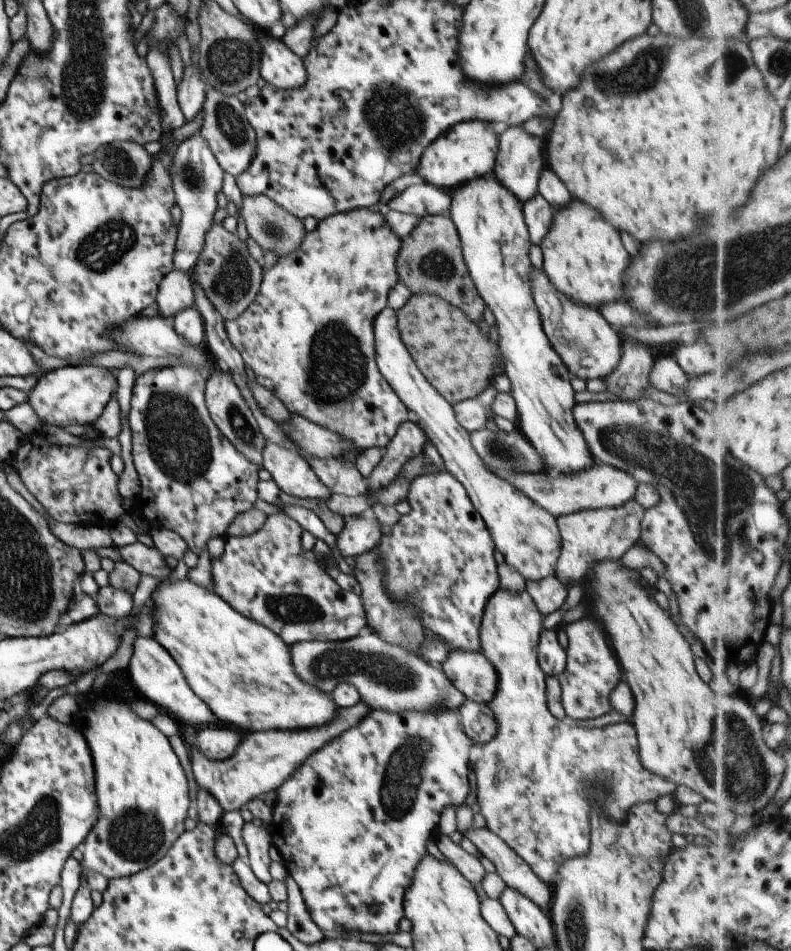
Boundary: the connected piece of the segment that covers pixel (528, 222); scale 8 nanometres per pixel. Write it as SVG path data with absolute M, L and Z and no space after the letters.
M535 194L523 204L523 218L525 218L525 226L529 232L531 244L541 242L541 238L545 236L545 232L550 227L552 216L552 206L545 202L539 194Z

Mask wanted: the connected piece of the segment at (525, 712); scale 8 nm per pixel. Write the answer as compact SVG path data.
M498 587L498 590L487 599L481 617L478 637L479 651L483 653L492 664L498 680L495 694L488 702L489 708L496 720L496 735L490 741L481 744L483 745L481 746L481 757L471 766L471 770L475 775L475 786L477 790L476 803L479 805L479 812L485 819L485 827L503 840L509 848L512 848L515 854L520 856L525 864L529 865L529 868L535 873L535 876L550 888L550 885L555 879L556 870L563 861L573 858L574 856L581 856L587 852L587 846L589 846L590 841L590 822L589 818L587 818L587 816L589 816L587 812L591 812L593 808L599 807L600 811L603 811L605 816L611 817L616 821L621 821L626 816L626 812L629 811L634 804L645 801L655 802L662 794L672 795L676 784L663 777L654 775L652 772L643 768L638 757L638 744L635 742L635 730L633 730L633 725L630 722L625 721L623 723L608 724L601 728L580 728L569 726L564 720L560 721L554 716L551 716L546 705L546 696L544 693L545 674L539 668L537 660L537 643L540 632L543 630L541 627L541 620L543 620L543 616L537 610L535 604L532 603L531 597L526 589L519 592L509 592Z

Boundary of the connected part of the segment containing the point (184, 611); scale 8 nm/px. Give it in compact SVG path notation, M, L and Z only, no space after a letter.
M185 577L185 578L184 578L184 579L183 579L183 580L182 580L182 581L170 581L170 580L169 580L169 579L165 579L165 580L164 580L164 581L161 581L161 582L160 582L160 583L159 583L159 584L157 584L157 586L156 586L156 587L155 587L155 588L154 588L154 591L153 591L153 592L152 592L152 595L151 595L151 596L150 596L150 598L149 598L149 600L148 600L148 601L147 601L147 602L151 602L151 603L152 603L152 608L153 608L153 609L154 609L154 630L153 630L153 632L152 632L152 637L153 637L153 638L154 638L154 639L155 639L155 640L156 640L156 641L157 641L157 642L158 642L158 643L159 643L159 644L160 644L160 645L161 645L161 646L162 646L162 647L163 647L163 648L164 648L164 649L165 649L165 650L166 650L166 651L167 651L167 652L168 652L168 653L169 653L169 656L171 656L171 658L172 658L172 659L173 659L173 660L174 660L174 661L175 661L175 664L178 664L178 667L179 667L179 670L180 670L180 671L181 671L181 672L182 672L182 673L183 673L183 676L184 676L184 679L185 679L185 680L186 680L186 683L187 683L187 684L188 684L188 685L189 685L189 688L190 688L190 689L191 689L191 690L192 690L192 691L193 691L193 692L194 692L194 693L195 693L195 696L198 696L198 697L199 697L199 698L200 698L200 699L201 699L201 700L202 700L202 701L203 701L203 702L204 702L204 703L205 703L205 704L206 704L206 705L207 705L207 708L210 708L210 709L211 709L211 712L212 712L212 713L213 713L213 716L214 716L214 718L215 718L215 719L216 719L216 720L217 720L217 721L218 721L218 722L219 722L219 724L220 724L220 725L222 725L222 726L223 726L223 724L221 724L221 722L225 722L225 724L227 724L227 726L233 726L233 728L239 728L239 730L245 730L245 732L259 732L259 730L297 730L297 728L313 728L313 726L315 726L315 727L320 727L320 726L323 726L323 724L327 724L327 722L329 722L329 721L330 721L330 720L331 720L331 719L334 719L334 718L335 718L335 717L336 717L336 716L337 716L337 715L338 715L338 710L339 710L339 708L338 708L338 707L337 707L337 706L336 706L336 705L335 705L335 704L334 704L334 702L333 702L333 700L332 700L332 698L331 698L331 697L330 697L330 695L326 695L326 694L319 694L319 692L317 692L317 690L315 690L315 688L311 688L311 686L305 686L305 684L303 684L303 682L299 682L299 680L297 680L297 676L295 676L295 674L293 674L293 668L291 668L291 660L289 660L289 650L287 650L287 646L285 646L285 644L283 644L283 642L281 642L281 640L279 640L279 638L277 638L277 636L275 636L275 634L273 634L273 632L271 632L271 630L267 630L267 628L263 628L263 626L259 626L259 624L255 624L255 622L253 622L253 621L252 621L252 620L249 620L249 619L248 619L248 618L247 618L247 617L244 617L244 616L241 616L241 614L239 614L239 613L238 613L238 612L237 612L237 611L236 611L236 610L235 610L235 609L232 609L232 608L231 608L231 607L230 607L230 606L229 606L229 605L228 605L228 604L227 604L227 603L226 603L226 602L225 602L225 601L224 601L224 600L223 600L223 599L222 599L222 598L219 598L219 595L216 595L216 594L215 594L215 593L213 593L213 592L211 592L211 591L210 591L210 590L207 590L207 589L206 589L206 588L203 588L203 587L202 587L202 586L197 586L197 585L196 585L196 584L193 584L193 583L191 583L191 582L190 582L190 580L189 580L189 579L188 579L188 577Z

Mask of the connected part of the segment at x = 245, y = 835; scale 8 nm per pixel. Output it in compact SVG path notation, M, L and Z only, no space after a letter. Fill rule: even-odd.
M243 823L241 834L246 848L246 860L255 878L263 884L267 884L270 877L268 866L270 858L268 850L271 845L269 831L255 824Z

